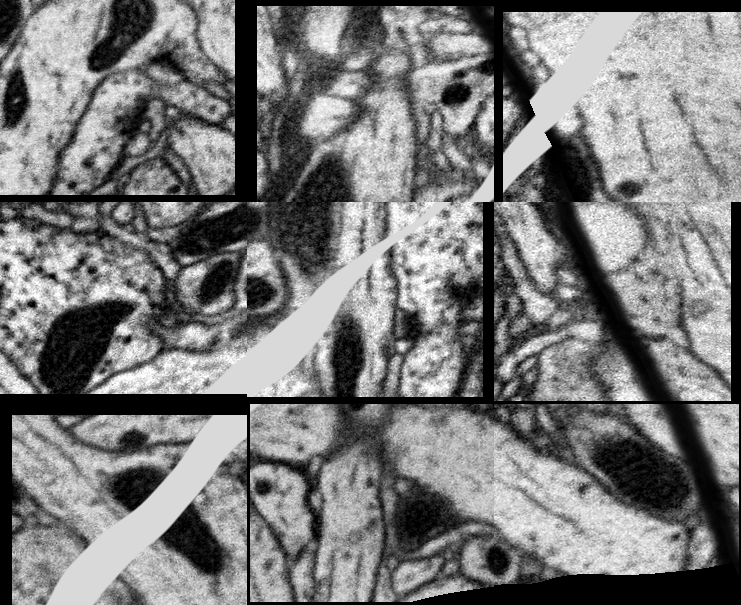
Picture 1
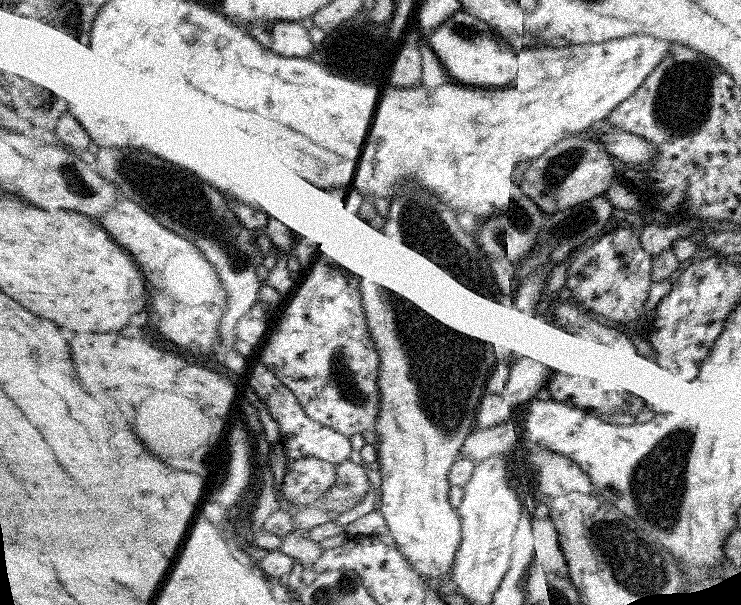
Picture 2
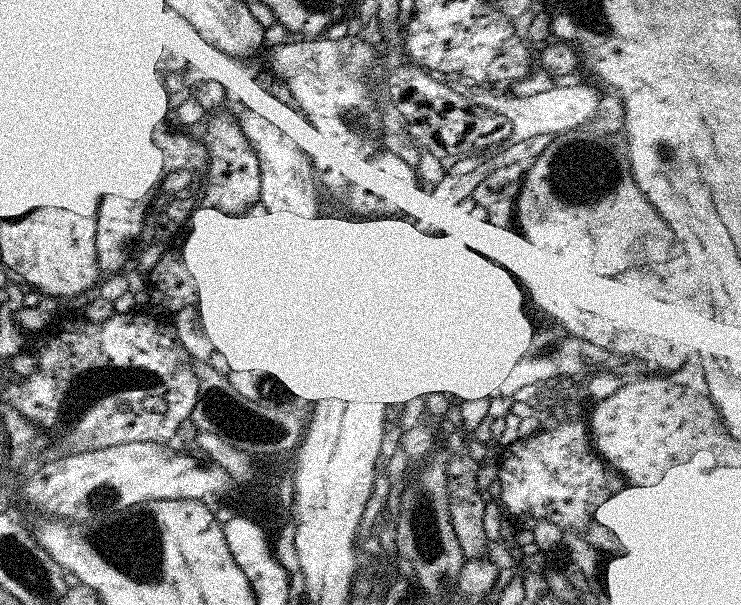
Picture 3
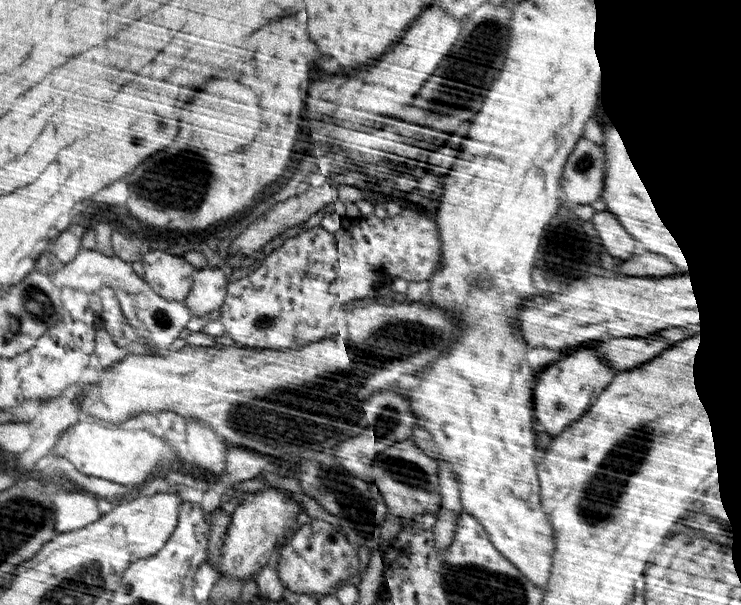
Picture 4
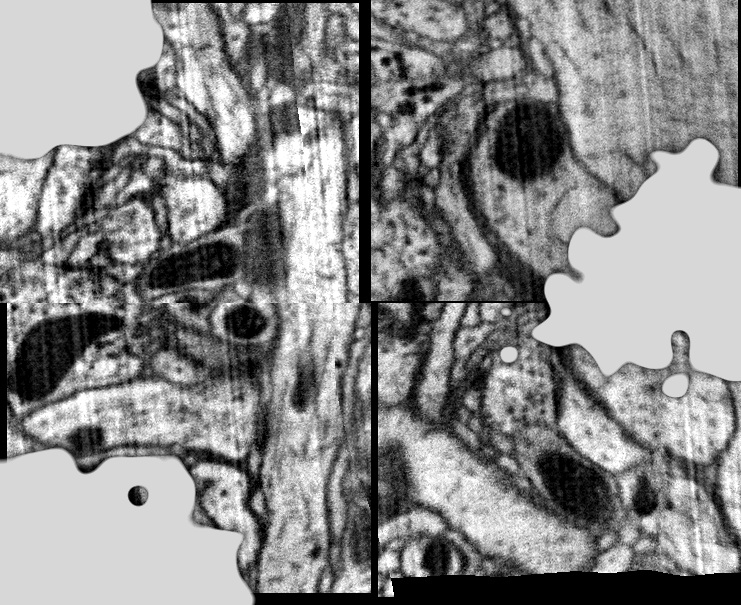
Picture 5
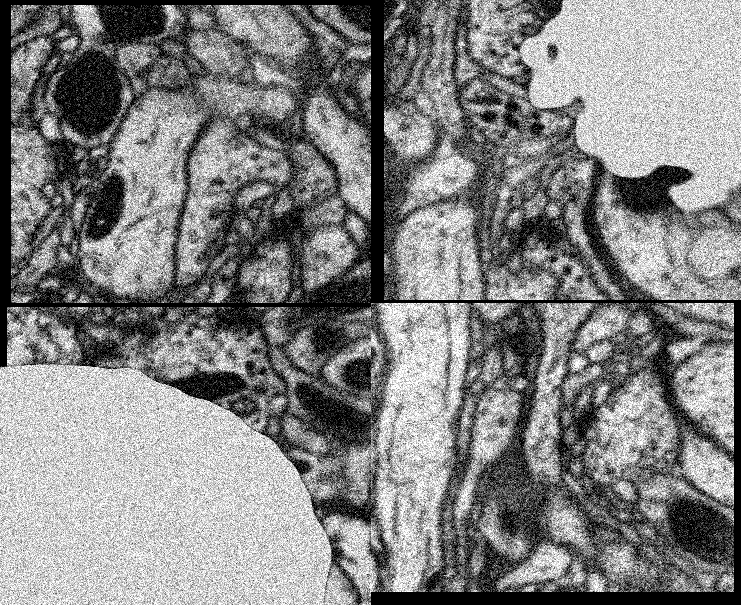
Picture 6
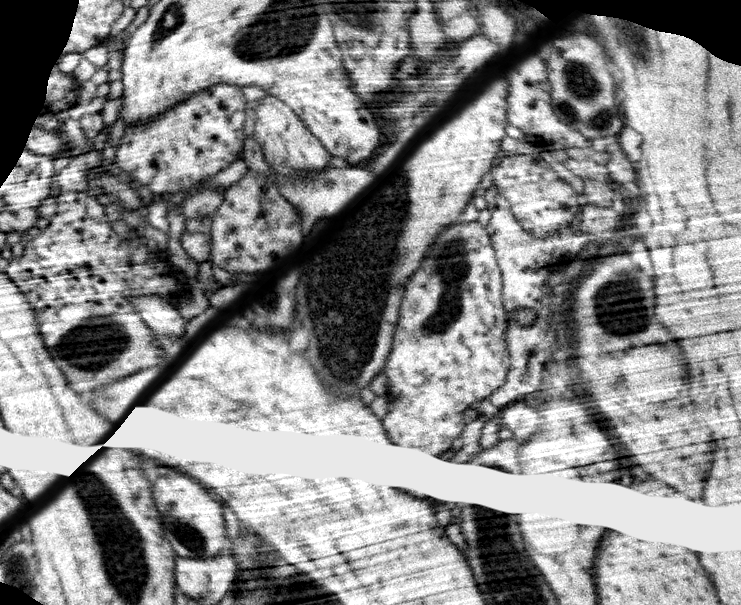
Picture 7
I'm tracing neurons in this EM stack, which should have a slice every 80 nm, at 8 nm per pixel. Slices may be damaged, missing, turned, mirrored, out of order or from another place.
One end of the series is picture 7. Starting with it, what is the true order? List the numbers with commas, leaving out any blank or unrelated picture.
7, 2, 4, 1, 5, 6, 3

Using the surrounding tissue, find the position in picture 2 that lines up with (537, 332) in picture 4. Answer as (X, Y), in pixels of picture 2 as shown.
(409, 79)

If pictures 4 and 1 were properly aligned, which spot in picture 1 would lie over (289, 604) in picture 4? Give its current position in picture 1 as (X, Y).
(117, 160)

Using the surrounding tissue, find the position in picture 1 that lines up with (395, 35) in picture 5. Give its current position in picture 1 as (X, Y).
(443, 19)

